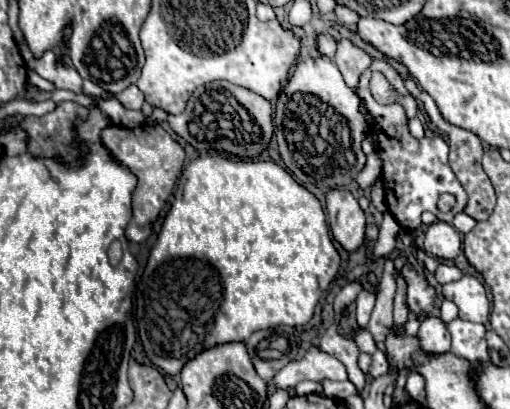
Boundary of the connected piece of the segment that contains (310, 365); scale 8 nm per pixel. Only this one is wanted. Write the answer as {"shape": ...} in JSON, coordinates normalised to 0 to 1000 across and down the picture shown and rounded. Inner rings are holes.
{"shape":[[[608,846],[588,880],[573,880],[541,914],[537,939],[541,949],[569,949],[592,929],[627,934],[631,924],[682,929],[682,914],[663,875],[627,856],[624,846]]]}

